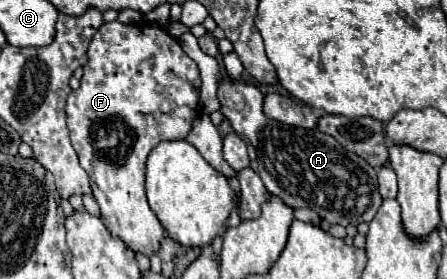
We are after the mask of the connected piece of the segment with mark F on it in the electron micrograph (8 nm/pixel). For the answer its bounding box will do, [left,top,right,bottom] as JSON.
[66,21,200,255]

